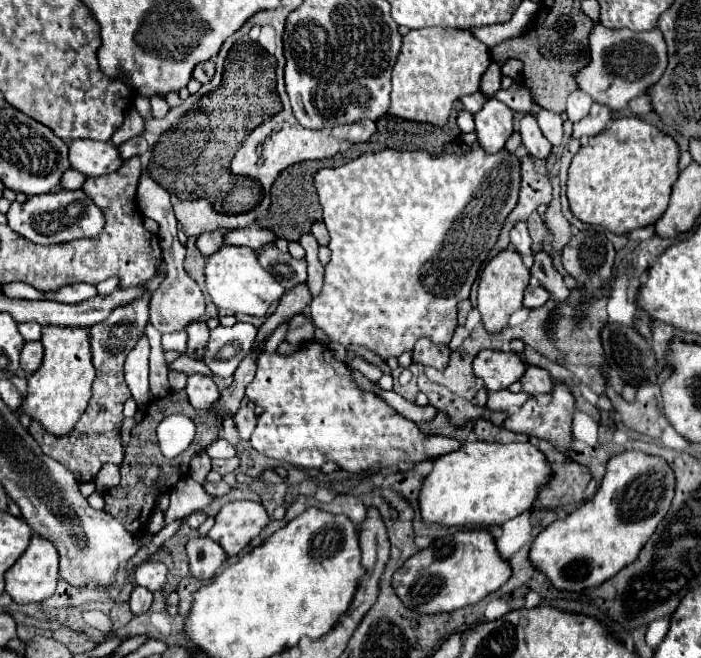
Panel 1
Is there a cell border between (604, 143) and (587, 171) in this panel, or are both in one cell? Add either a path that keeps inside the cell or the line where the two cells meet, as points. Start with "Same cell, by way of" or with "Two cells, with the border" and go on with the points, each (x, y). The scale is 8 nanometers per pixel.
Same cell, by way of (599, 146)

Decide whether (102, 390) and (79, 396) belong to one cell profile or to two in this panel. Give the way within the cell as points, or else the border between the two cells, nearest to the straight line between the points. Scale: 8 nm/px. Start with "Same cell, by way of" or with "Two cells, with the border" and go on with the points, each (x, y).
Two cells, with the border (76, 424), (79, 422), (81, 415), (87, 410), (88, 404), (92, 399), (92, 384), (96, 377), (96, 369), (93, 365)

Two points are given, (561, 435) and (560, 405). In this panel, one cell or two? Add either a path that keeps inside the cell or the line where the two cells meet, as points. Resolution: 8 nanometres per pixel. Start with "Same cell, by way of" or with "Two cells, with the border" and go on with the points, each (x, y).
Same cell, by way of (561, 420)

